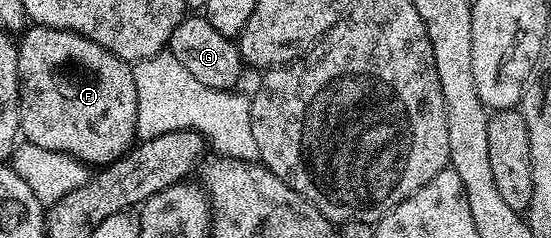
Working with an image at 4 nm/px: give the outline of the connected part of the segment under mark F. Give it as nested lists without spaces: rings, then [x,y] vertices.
[[[31,24],[18,41],[20,71],[20,133],[36,147],[72,155],[87,166],[105,167],[117,161],[135,144],[138,131],[138,92],[131,62],[121,61],[112,51],[92,39],[67,29]]]

